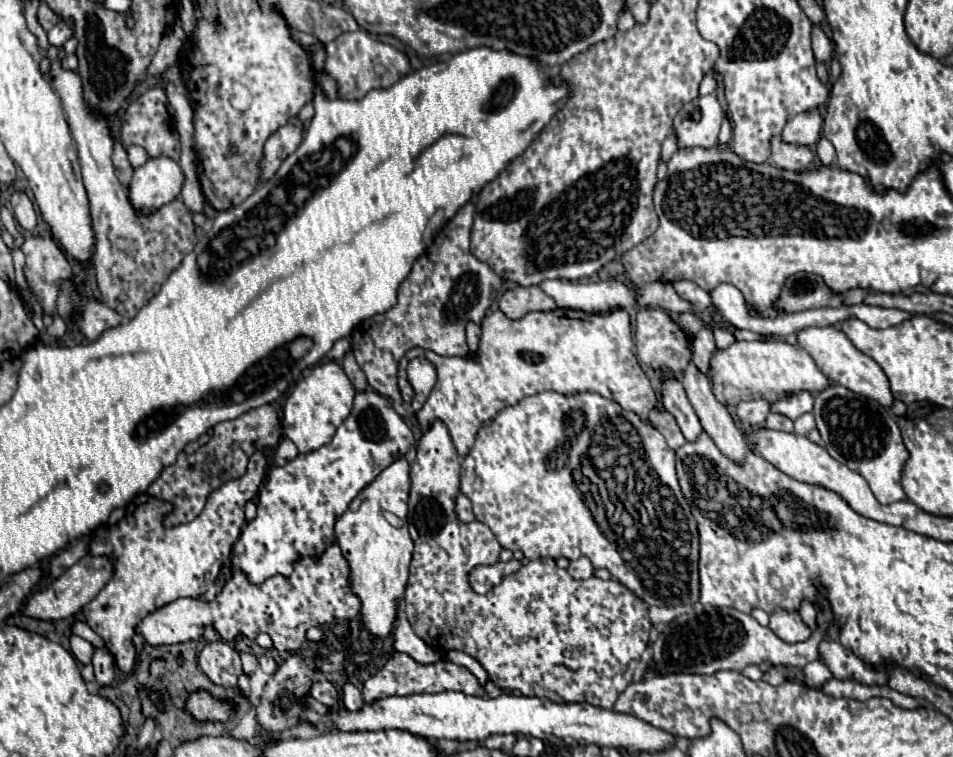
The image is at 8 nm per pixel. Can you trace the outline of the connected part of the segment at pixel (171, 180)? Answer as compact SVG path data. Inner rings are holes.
M149 158L143 166L135 168L133 178L129 182L129 202L141 214L151 214L165 206L167 202L175 200L183 186L183 172L179 164L171 158Z

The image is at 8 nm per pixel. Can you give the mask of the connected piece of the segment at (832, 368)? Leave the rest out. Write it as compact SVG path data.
M813 326L813 328L801 330L797 334L797 338L799 338L799 346L809 352L809 356L815 360L817 368L829 378L829 382L841 384L855 394L867 396L885 408L893 406L893 394L889 388L889 380L887 380L885 372L881 370L881 366L875 360L871 360L869 356L865 356L863 352L859 352L839 328L835 328L835 326L817 328L817 326Z

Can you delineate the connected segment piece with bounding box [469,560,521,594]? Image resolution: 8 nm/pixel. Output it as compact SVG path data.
M509 560L509 562L497 562L491 566L475 566L469 572L469 584L477 594L485 594L489 592L493 586L497 586L503 576L513 574L521 568L519 560Z

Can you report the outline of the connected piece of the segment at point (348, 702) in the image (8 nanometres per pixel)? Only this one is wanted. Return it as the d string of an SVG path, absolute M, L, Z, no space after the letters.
M345 682L343 684L343 704L349 712L355 712L355 710L361 710L363 708L363 698L361 698L361 692L357 686L353 686L351 682Z

